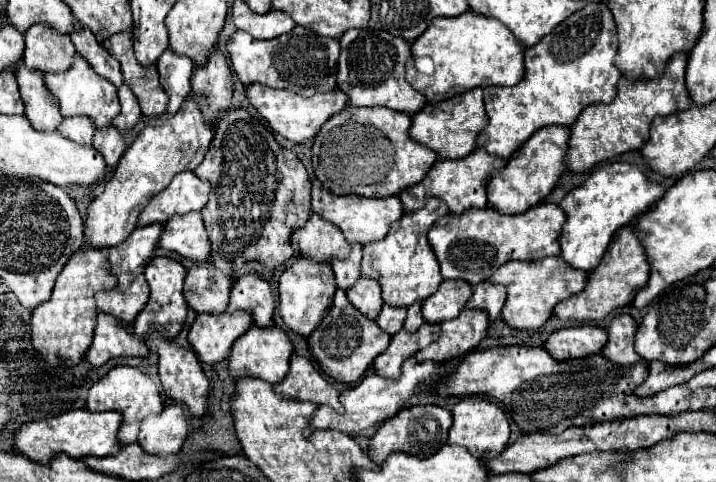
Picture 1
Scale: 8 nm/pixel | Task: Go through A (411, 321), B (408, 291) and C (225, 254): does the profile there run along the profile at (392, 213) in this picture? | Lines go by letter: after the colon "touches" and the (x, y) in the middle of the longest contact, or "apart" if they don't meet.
A: apart
B: touches (386, 232)
C: touches (310, 198)

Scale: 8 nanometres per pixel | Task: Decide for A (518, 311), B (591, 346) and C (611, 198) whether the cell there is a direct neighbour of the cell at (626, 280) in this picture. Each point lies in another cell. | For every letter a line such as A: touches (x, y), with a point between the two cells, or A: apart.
A: touches (573, 293)
B: touches (588, 322)
C: touches (608, 246)

